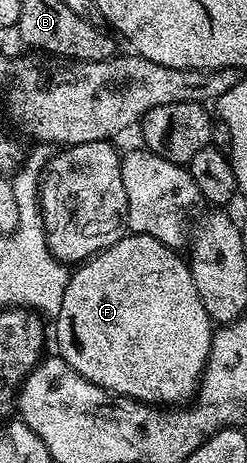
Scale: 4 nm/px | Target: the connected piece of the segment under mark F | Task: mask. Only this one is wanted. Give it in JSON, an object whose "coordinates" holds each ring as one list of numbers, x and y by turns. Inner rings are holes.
{"coordinates":[[128,233,118,242,99,251,98,254,86,259,78,267,79,270,70,275,68,286,65,288,65,300,61,301,59,313,54,315,55,342,59,345,58,357,64,358,82,378,87,378,103,390,110,390,112,394,120,394,122,398,135,398,139,402,154,404,160,408,171,408,176,404,187,404,194,399,199,389,199,379,203,376,203,369,209,356,213,323,205,312,205,304,201,304,201,296,197,296,197,284,193,284,190,265,184,255,176,252,172,247,161,244,161,240,153,240,153,236]]}

